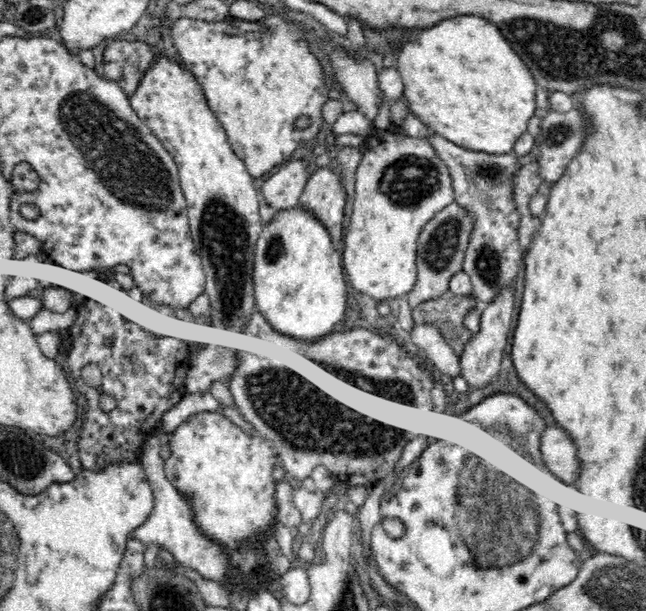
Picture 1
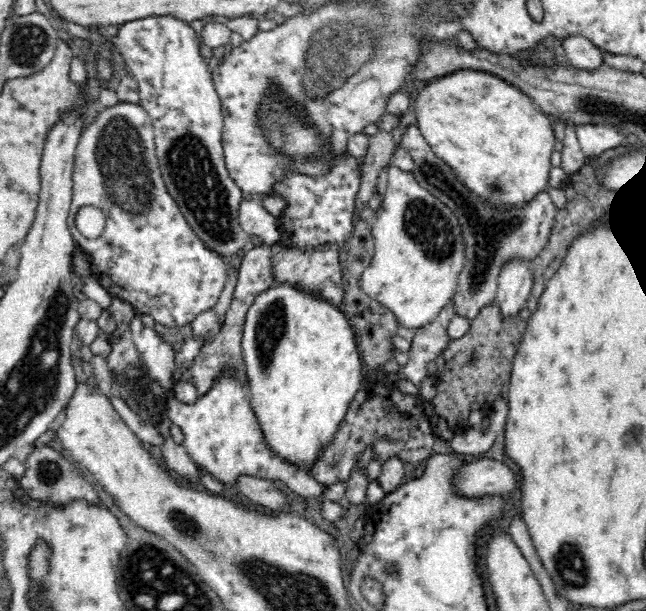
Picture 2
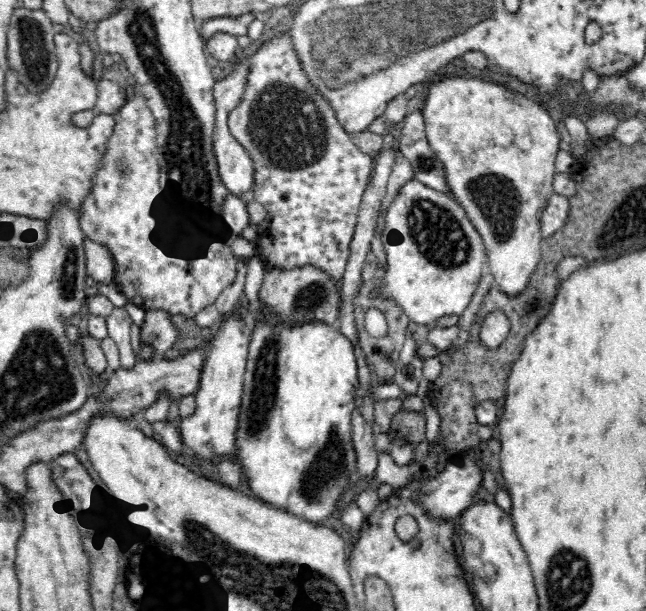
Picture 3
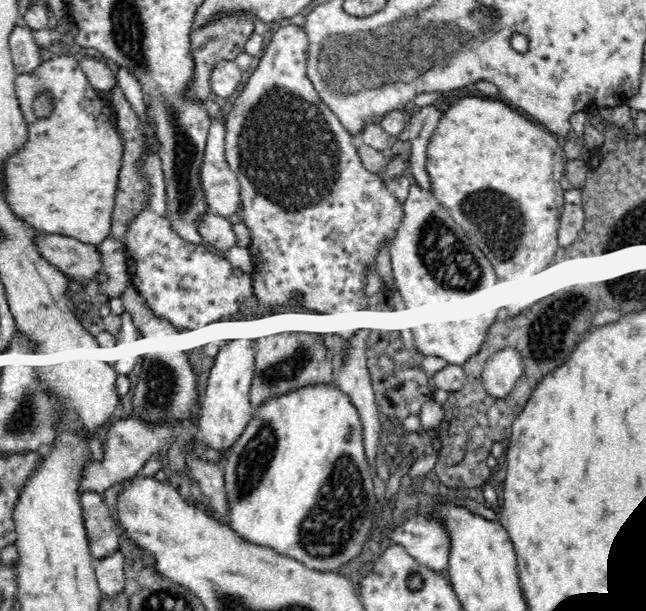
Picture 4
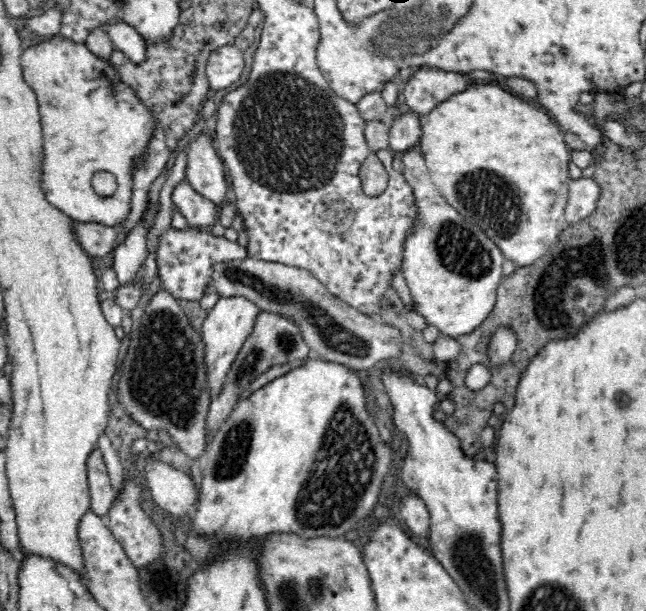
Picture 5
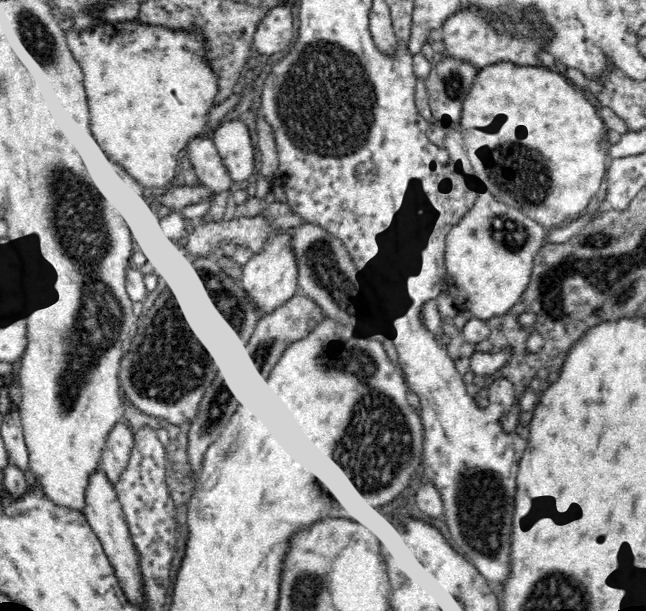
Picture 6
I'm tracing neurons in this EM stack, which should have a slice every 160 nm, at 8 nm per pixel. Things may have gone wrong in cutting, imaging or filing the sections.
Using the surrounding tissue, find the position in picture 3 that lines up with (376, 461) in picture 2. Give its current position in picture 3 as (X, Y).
(376, 461)

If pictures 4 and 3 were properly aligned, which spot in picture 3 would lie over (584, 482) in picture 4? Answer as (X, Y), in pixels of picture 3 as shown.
(579, 447)

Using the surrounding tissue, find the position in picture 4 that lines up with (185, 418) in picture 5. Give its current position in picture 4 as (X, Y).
(190, 455)

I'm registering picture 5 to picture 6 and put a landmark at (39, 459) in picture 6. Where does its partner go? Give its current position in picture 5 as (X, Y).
(25, 490)

